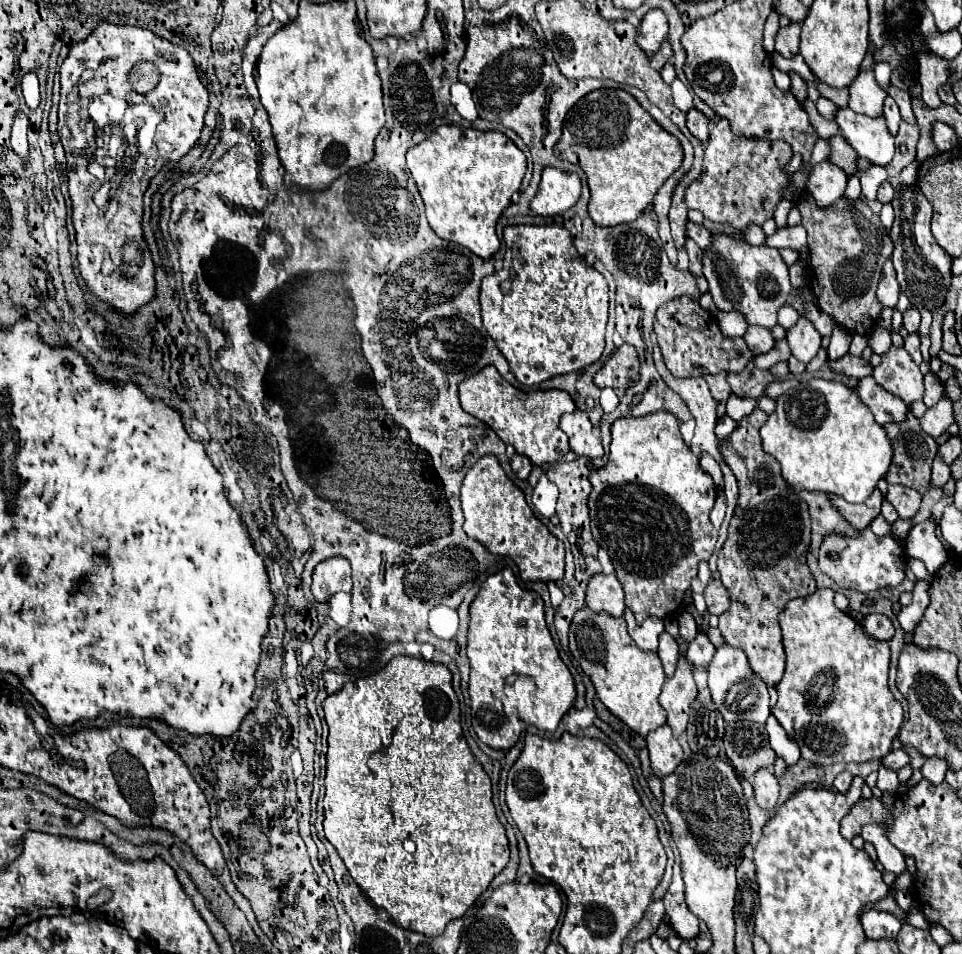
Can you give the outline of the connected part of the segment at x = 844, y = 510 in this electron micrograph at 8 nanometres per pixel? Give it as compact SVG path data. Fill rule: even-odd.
M879 488L873 490L873 494L861 502L861 504L849 504L847 500L843 500L841 496L831 496L831 502L839 508L839 512L853 524L853 528L863 530L865 526L871 524L871 520L881 512L881 502L883 502L883 494Z

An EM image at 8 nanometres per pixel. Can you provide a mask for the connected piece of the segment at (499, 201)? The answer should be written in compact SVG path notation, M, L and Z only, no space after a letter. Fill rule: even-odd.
M439 126L435 134L407 152L407 168L425 202L429 226L439 238L467 246L483 258L499 250L495 224L527 170L527 158L511 138L501 132Z

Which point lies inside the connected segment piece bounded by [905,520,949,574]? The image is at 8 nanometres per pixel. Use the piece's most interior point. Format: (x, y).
(922, 542)

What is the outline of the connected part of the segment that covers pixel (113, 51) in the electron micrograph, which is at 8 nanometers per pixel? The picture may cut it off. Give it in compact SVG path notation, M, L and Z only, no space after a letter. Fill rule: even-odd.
M101 22L87 40L75 44L59 71L58 134L67 158L68 192L73 202L79 272L95 298L117 310L121 316L131 318L155 296L155 264L141 232L141 198L149 180L167 162L177 162L185 156L199 140L203 116L209 104L207 88L201 84L195 64L185 48L173 46L151 30L109 22ZM108 92L121 96L123 100L139 96L139 100L143 98L144 102L144 145L138 145L139 153L115 194L117 212L111 220L105 220L103 212L93 202L93 192L99 190L99 180L87 172L87 156L81 148L88 145L88 134L99 133L88 115L89 98Z

